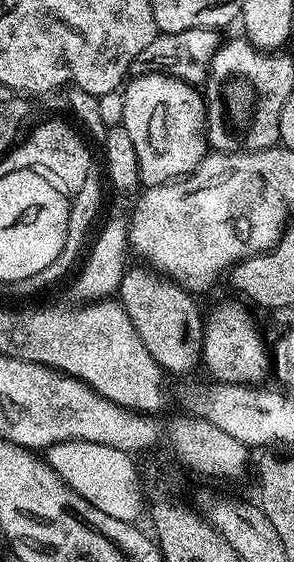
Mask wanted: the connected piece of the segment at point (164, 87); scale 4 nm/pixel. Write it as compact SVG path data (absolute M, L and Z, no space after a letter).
M149 73L143 77L134 77L125 86L122 98L124 99L124 119L121 124L132 139L132 147L136 147L142 185L146 187L166 185L169 181L190 176L208 153L206 103L203 94L186 81L166 77L163 73Z

